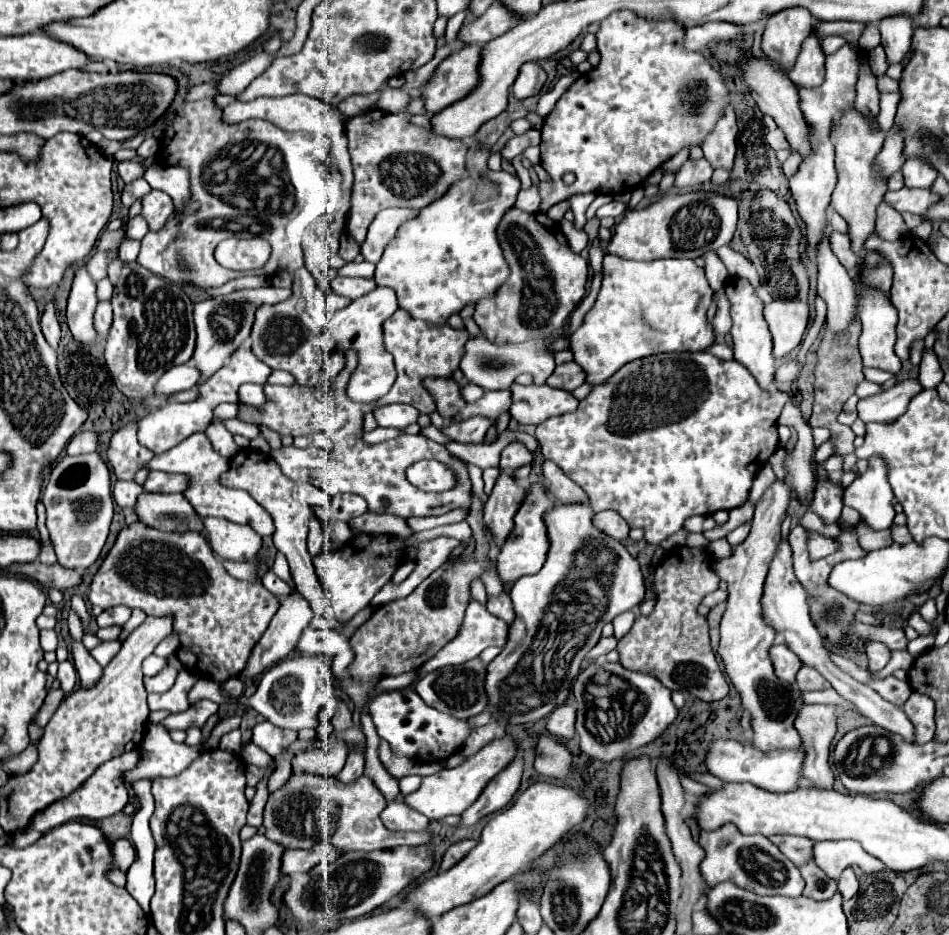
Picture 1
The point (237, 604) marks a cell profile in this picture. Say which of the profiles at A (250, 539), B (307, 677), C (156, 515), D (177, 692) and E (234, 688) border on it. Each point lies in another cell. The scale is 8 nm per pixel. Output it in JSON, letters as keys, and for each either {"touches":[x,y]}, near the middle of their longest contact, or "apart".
{"A":{"touches":[211,547]},"B":"apart","C":{"touches":[166,531]},"D":{"touches":[191,672]},"E":{"touches":[230,677]}}

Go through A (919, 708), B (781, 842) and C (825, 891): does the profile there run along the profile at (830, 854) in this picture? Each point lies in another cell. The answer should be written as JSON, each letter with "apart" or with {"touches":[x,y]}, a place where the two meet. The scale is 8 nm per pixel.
{"A":"apart","B":{"touches":[813,852]},"C":{"touches":[824,872]}}

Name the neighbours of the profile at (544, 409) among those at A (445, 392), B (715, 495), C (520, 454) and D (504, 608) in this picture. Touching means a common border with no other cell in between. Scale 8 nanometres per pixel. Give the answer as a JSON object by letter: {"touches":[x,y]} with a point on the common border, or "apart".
{"A":"apart","B":{"touches":[558,415]},"C":"apart","D":"apart"}

